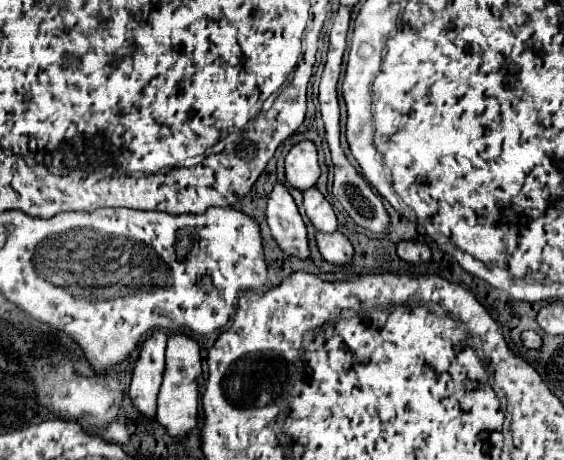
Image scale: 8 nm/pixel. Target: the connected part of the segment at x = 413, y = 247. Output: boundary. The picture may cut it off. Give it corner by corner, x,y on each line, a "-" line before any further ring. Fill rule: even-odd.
399,241
397,255
409,263
427,263
431,259
431,249
421,241

